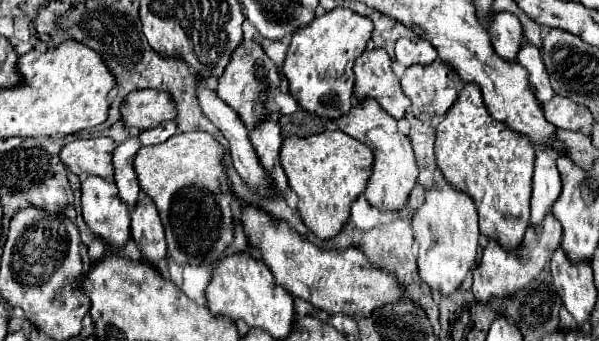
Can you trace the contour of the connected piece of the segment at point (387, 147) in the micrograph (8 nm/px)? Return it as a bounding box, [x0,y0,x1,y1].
[334,99,418,211]

